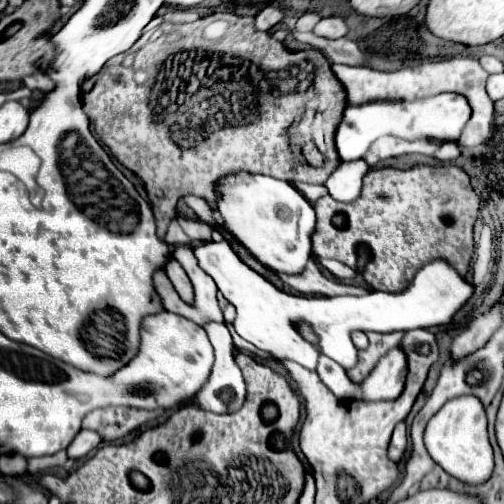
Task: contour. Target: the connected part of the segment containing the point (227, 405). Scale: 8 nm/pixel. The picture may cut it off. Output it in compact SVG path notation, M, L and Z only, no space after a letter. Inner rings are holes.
M215 321L205 323L203 329L207 331L207 335L215 347L215 365L213 365L211 377L205 383L205 387L195 395L195 405L199 405L201 409L207 409L207 411L213 411L213 413L235 413L245 403L245 381L243 381L241 369L237 367L237 363L233 359L235 347L233 347L231 333L225 323L215 323Z

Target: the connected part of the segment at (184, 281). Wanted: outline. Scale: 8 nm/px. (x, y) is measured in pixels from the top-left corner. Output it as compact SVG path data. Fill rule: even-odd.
M171 253L169 261L167 261L167 265L165 265L165 273L167 273L167 277L171 279L173 287L177 289L177 293L181 295L181 299L183 299L185 303L193 303L193 287L191 287L191 281L189 281L187 273L183 271L181 263L173 257L173 253Z

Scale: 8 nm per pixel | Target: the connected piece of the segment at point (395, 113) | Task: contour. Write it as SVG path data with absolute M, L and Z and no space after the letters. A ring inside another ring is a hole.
M441 93L419 101L371 101L365 105L349 105L337 129L335 143L343 161L363 159L371 143L383 135L397 135L405 139L429 137L439 141L457 141L465 123L471 119L471 107L459 93Z

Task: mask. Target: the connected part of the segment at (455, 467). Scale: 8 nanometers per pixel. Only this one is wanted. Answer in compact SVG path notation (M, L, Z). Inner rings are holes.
M463 395L445 403L425 429L425 447L429 455L433 455L433 461L453 477L465 483L481 483L481 479L487 479L493 471L493 447L489 443L487 413L481 399L475 395Z

